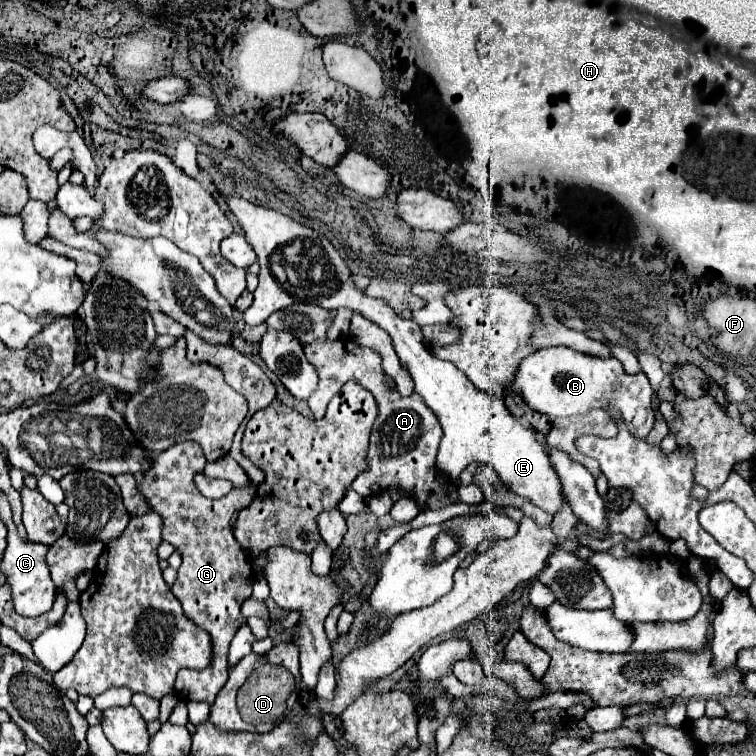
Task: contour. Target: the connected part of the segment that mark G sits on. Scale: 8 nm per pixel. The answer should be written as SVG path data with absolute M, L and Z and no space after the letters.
M182 441L156 455L156 465L144 473L144 483L138 489L146 495L152 511L164 517L162 539L172 543L182 555L178 581L172 585L174 595L180 599L186 617L196 621L212 635L214 657L208 669L182 669L177 673L175 690L187 701L214 703L218 691L228 681L228 647L238 627L246 621L240 605L250 597L254 585L254 571L250 557L238 545L230 519L234 511L244 509L256 495L256 485L250 489L234 489L226 497L212 501L206 499L194 485L194 473L202 471L206 457L196 441Z

